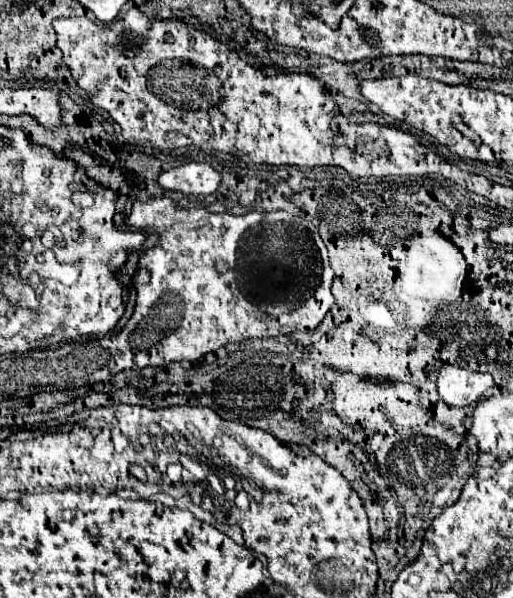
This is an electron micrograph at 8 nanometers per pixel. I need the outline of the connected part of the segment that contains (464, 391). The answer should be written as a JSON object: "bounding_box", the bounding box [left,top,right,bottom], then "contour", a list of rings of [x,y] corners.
{"bounding_box":[438,366,494,406],"contour":[[[444,366],[438,374],[438,392],[448,406],[470,406],[494,386],[490,374],[460,366]]]}

